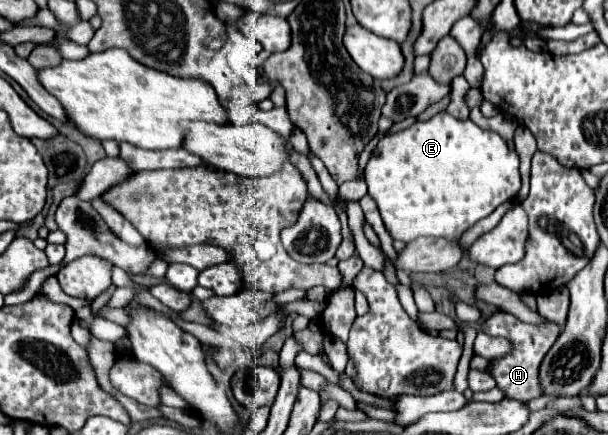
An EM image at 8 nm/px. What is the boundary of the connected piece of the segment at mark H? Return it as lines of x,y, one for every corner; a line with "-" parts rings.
499,312
499,314
491,316
481,328
489,336
503,336
513,342
511,354
491,362
491,376
497,380
497,386
507,394
507,398
527,402
527,400
543,396
543,388
539,386
539,366
541,366
545,354
551,350
551,346
559,338
561,328
553,322
531,326
507,312

